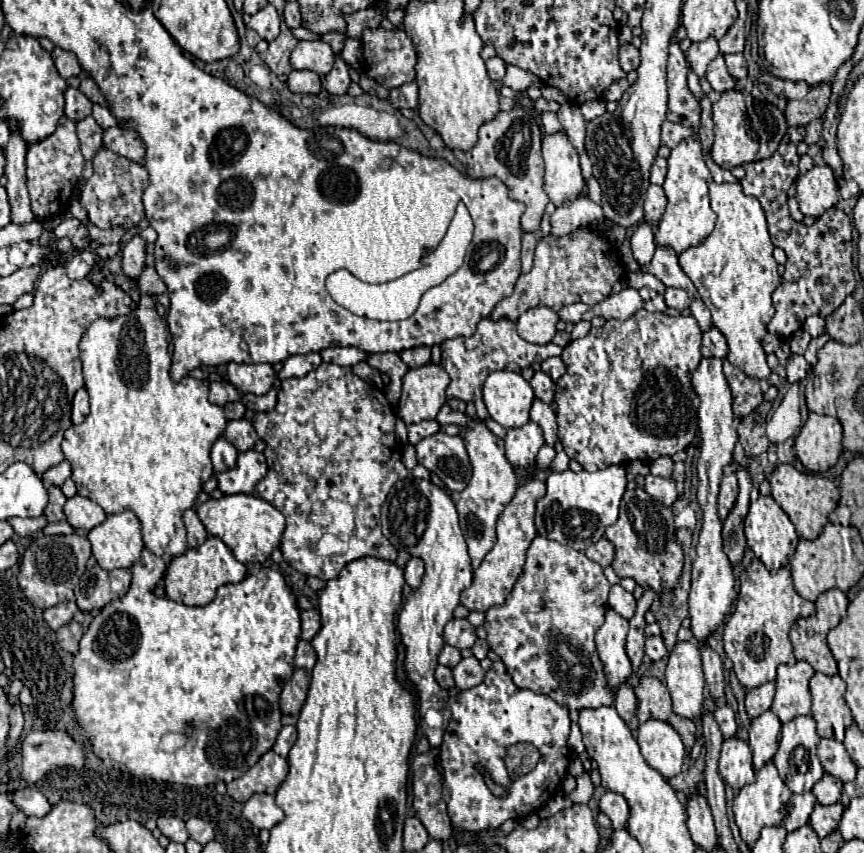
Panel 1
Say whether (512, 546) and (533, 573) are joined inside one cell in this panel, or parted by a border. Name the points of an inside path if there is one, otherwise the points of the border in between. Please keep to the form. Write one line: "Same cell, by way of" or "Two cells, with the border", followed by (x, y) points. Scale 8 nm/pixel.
Two cells, with the border (485, 613), (494, 606), (501, 606), (506, 601), (506, 598), (510, 597), (518, 576), (523, 572), (526, 552), (537, 534)

